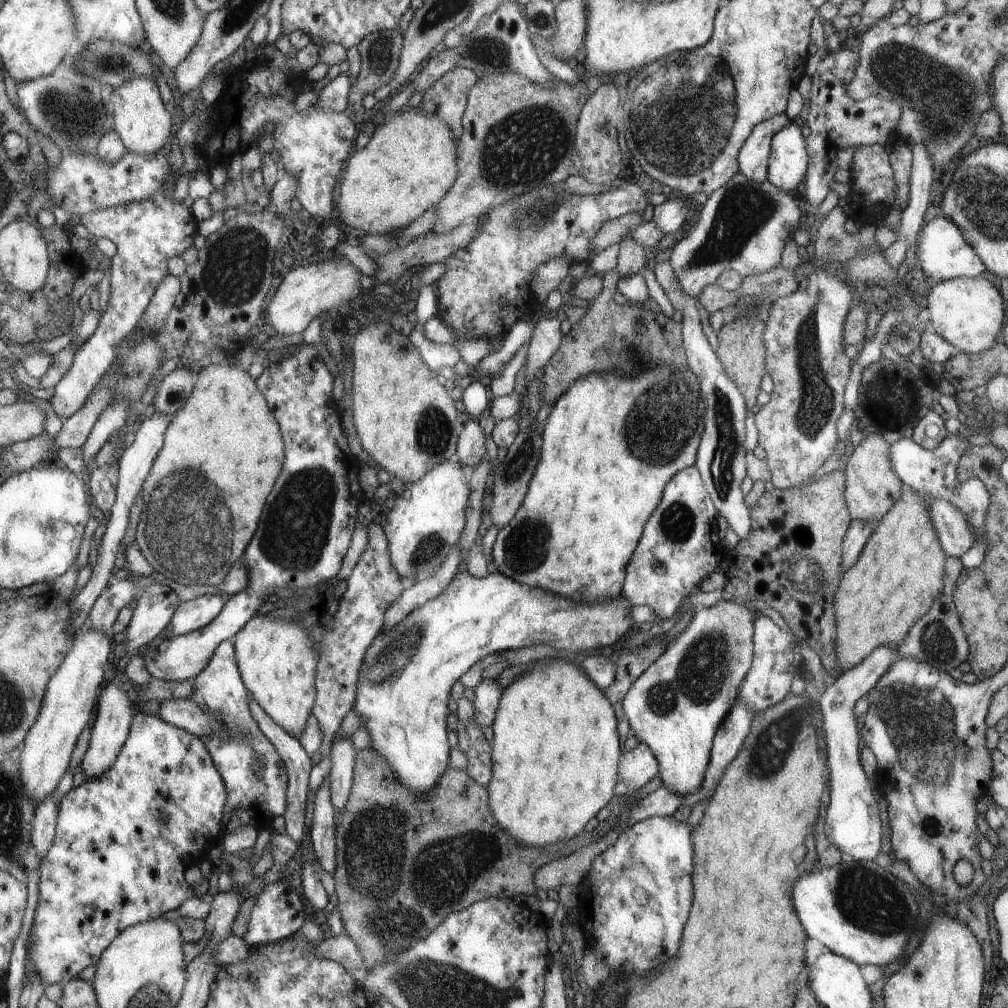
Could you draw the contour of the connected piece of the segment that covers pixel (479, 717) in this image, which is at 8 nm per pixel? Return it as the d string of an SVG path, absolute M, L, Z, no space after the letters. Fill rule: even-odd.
M483 678L473 691L475 700L473 704L473 723L479 727L490 726L494 722L496 711L505 688L497 684L496 678Z

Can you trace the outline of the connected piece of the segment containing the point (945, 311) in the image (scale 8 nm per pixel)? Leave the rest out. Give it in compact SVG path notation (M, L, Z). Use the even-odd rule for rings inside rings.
M978 277L930 283L925 306L929 311L928 327L960 353L975 355L987 351L1003 324L1005 312L1001 296L987 280Z

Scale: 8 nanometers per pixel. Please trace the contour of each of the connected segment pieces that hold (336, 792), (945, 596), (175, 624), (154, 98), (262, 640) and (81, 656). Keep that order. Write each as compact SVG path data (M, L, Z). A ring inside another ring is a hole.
M338 733L335 734L330 750L331 768L328 778L330 781L330 802L336 814L345 807L352 786L356 752L351 745L350 737L339 738Z
M957 557L946 558L945 571L942 573L942 589L934 597L934 601L930 605L930 611L914 627L910 628L902 644L897 646L896 652L899 658L915 658L919 662L925 662L925 664L945 672L945 674L949 674L961 662L965 662L969 646L953 602L955 582L961 575L962 570L962 562Z
M197 596L188 602L179 602L175 613L165 626L165 639L173 639L189 632L205 627L211 620L219 615L224 607L224 602L219 596Z
M143 75L134 77L122 86L115 87L111 100L114 130L131 153L151 153L163 148L163 140L171 130L172 118L169 118L161 104L153 79Z
M255 615L234 638L238 674L250 698L281 730L299 738L317 693L313 692L316 654L311 638L291 620L269 620Z
M95 628L87 630L84 634L77 634L67 659L48 685L42 711L24 741L23 753L19 760L22 765L23 783L26 784L27 793L37 806L54 792L63 774L69 771L71 756L78 741L91 724L91 716L98 701L99 686L103 682L107 668L105 664L114 659L116 641L117 639L112 638L109 633Z

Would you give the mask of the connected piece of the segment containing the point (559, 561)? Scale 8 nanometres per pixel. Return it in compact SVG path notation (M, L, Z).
M662 365L652 367L633 379L619 377L613 373L600 373L575 380L575 384L549 409L551 413L542 428L542 455L539 456L533 478L526 489L526 497L518 512L515 512L514 518L497 532L491 561L495 563L496 570L518 584L563 596L563 599L574 603L596 604L616 600L622 590L626 565L641 537L647 518L661 502L663 488L683 468L695 463L695 448L698 448L699 434L702 434L705 427L701 420L704 405L698 385L698 378L688 368L673 369Z

